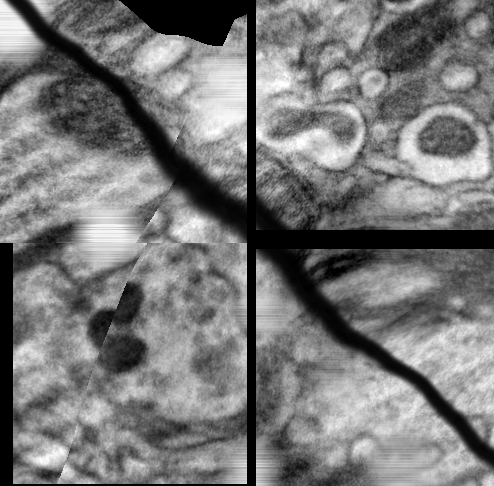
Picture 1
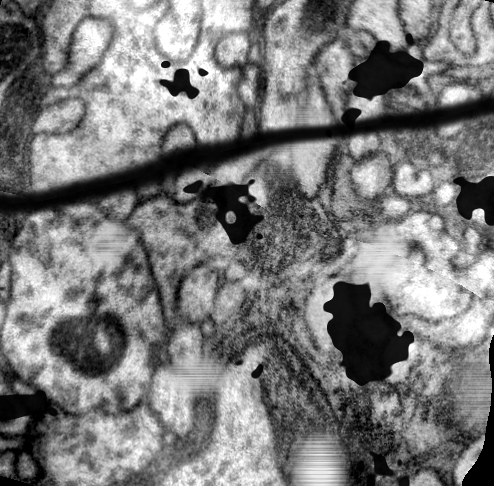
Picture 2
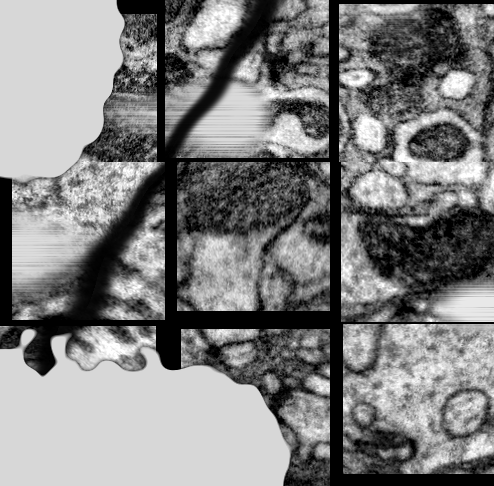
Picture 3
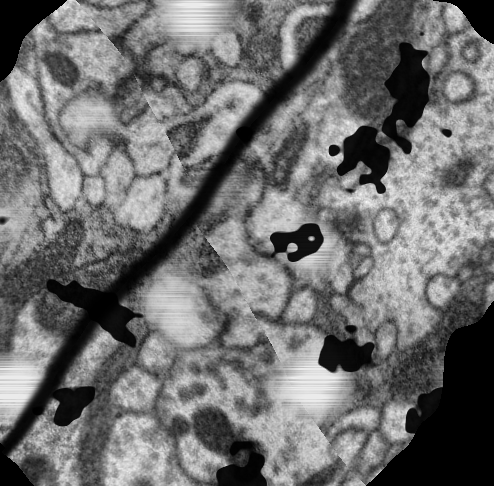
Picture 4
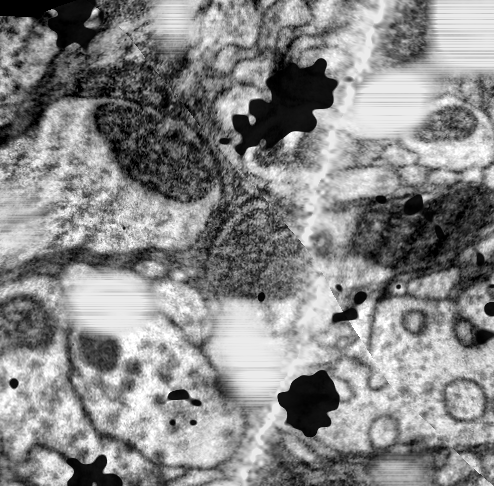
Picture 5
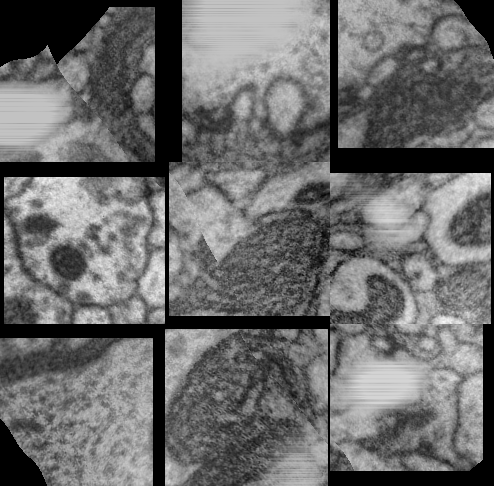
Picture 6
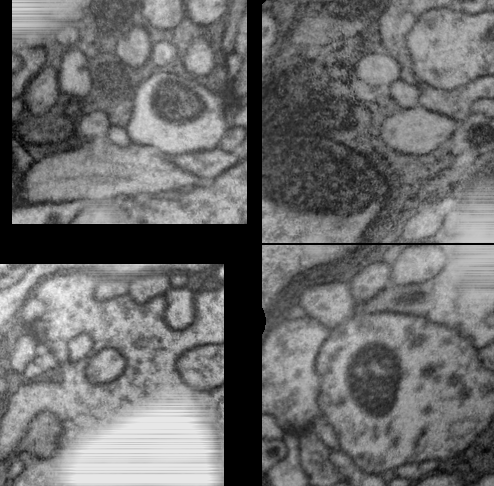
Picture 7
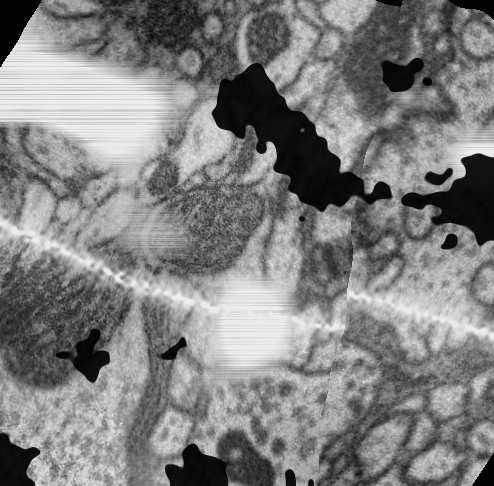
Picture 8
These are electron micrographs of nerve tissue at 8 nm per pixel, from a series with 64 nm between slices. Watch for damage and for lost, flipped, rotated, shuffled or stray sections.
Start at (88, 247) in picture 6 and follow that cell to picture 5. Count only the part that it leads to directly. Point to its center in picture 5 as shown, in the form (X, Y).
(136, 374)

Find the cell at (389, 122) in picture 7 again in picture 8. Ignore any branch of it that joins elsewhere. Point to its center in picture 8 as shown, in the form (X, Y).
(112, 216)

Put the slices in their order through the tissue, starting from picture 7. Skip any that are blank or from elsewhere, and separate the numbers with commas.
7, 2, 8, 4, 1, 6, 3, 5

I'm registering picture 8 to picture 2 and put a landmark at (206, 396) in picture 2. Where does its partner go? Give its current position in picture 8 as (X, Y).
(148, 403)

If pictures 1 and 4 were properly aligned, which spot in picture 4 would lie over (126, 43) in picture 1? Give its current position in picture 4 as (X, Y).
(40, 188)

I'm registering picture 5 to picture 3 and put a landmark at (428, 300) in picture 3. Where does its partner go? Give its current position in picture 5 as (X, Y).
(406, 280)

